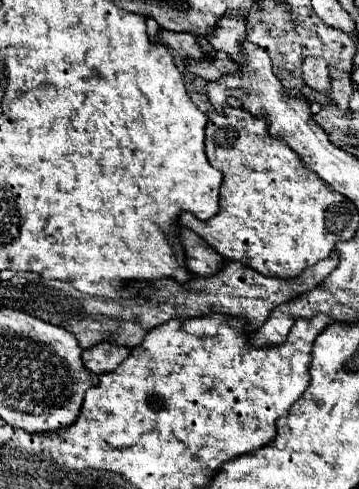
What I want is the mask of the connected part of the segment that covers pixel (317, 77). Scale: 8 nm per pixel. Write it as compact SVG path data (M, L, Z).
M309 56L303 63L303 81L312 89L329 95L331 80L329 77L328 65L322 57Z

